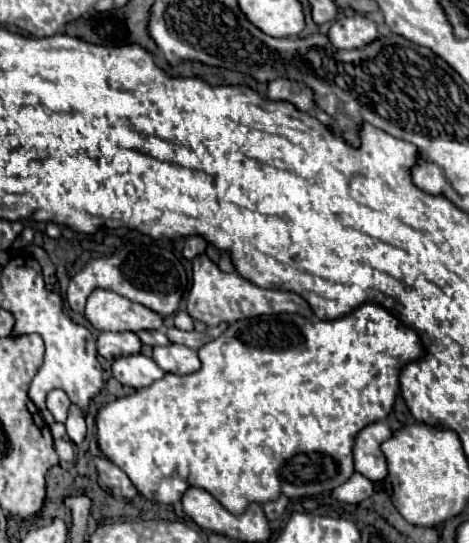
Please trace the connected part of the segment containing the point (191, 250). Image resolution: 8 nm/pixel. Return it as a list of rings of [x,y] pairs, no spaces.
[[[191,235],[191,237],[185,239],[183,255],[185,255],[185,259],[193,259],[193,257],[201,255],[201,253],[205,251],[205,247],[207,247],[207,241],[205,241],[203,237],[199,237],[199,235]]]

